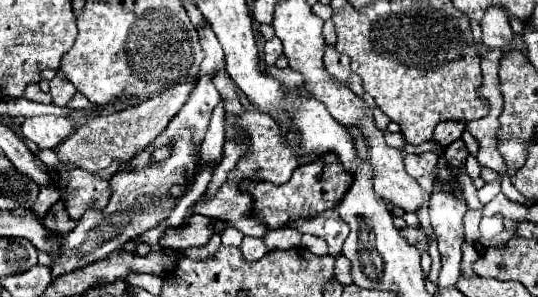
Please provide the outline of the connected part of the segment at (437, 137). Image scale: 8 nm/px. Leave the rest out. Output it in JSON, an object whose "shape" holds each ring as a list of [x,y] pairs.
{"shape":[[[439,122],[439,126],[435,128],[435,134],[433,134],[433,140],[447,146],[447,144],[459,140],[463,130],[467,130],[467,122]]]}

